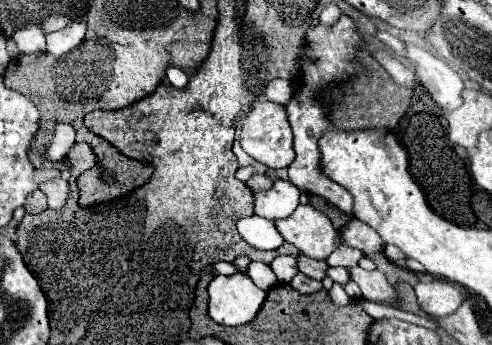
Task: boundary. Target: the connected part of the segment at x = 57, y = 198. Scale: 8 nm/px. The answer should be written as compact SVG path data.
M59 178L47 180L45 184L39 184L39 188L47 196L49 208L61 208L65 204L65 200L67 200L67 194L69 194L67 184L61 184Z

